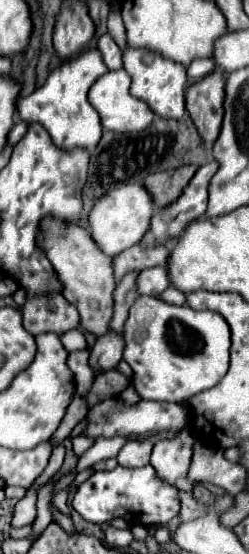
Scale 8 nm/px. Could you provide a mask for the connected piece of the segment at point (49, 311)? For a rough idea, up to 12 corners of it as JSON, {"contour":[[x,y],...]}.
{"contour":[[47,292],[21,308],[33,336],[79,328],[79,314],[61,292]]}

